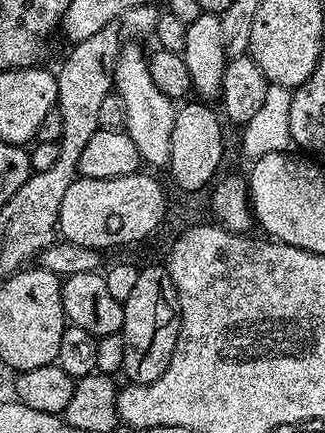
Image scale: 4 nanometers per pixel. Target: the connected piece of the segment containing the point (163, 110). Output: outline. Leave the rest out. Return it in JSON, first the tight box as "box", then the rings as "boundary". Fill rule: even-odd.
{"box":[113,44,177,166],"boundary":[[[126,44],[117,57],[117,70],[113,73],[115,93],[124,109],[123,128],[139,147],[142,162],[148,165],[168,166],[171,155],[171,127],[175,127],[177,109],[175,103],[159,87],[155,87],[149,70],[146,50],[137,45]]]}

